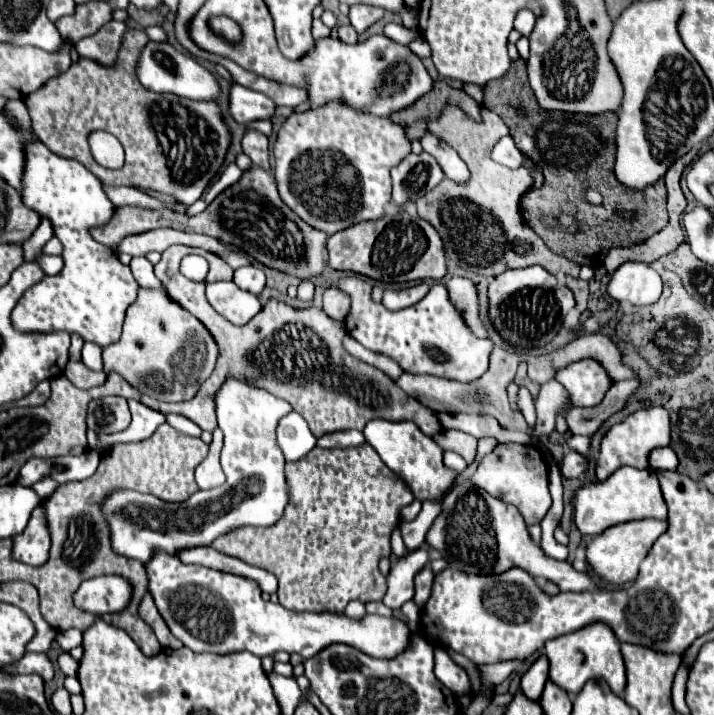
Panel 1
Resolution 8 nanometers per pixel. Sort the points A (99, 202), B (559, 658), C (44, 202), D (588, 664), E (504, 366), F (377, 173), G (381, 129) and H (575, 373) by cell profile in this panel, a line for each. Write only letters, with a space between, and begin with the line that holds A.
A C
B D
E
F G
H

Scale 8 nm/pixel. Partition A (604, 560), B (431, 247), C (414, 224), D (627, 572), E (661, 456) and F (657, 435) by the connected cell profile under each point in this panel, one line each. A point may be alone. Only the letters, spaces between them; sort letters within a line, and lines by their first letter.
A D
B C
E
F

